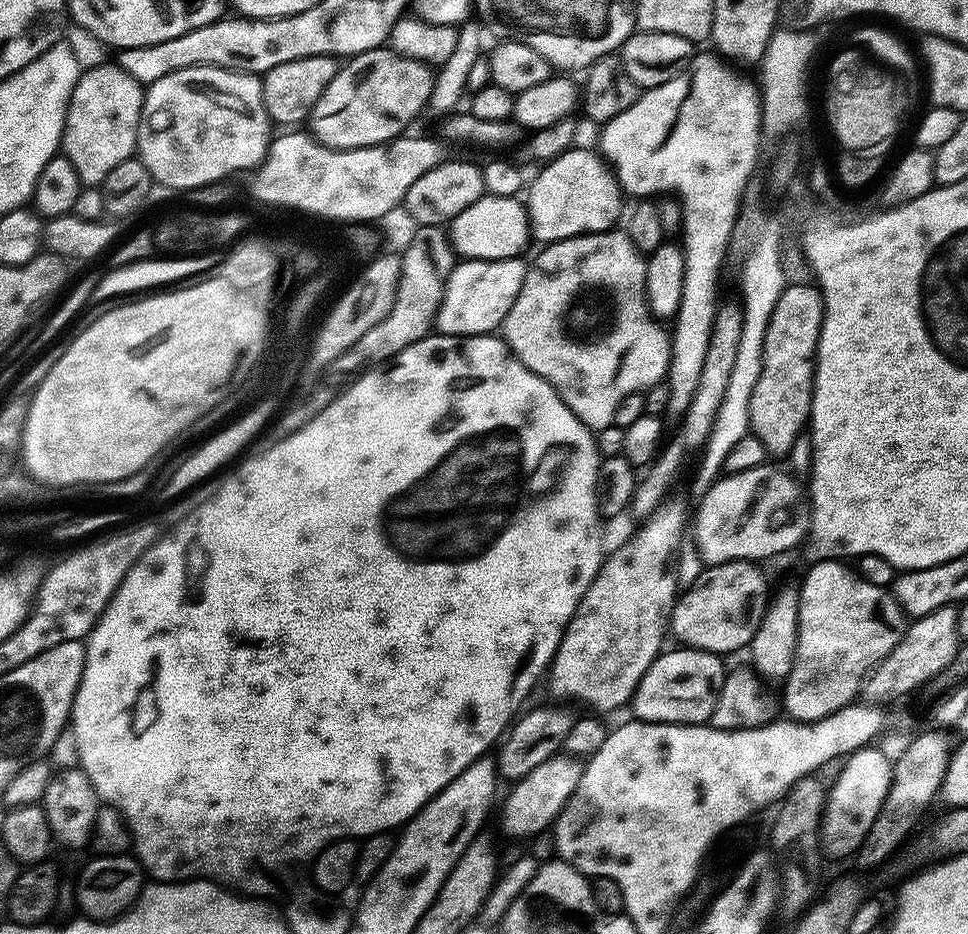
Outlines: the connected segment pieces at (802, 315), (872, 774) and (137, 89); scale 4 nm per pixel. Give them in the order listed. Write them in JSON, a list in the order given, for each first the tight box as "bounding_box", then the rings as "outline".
[{"bounding_box":[750,283,824,458],"outline":[[[789,283],[778,298],[778,302],[774,306],[774,310],[770,314],[770,322],[766,326],[766,338],[764,339],[764,361],[762,362],[762,370],[758,374],[758,382],[754,386],[754,394],[750,396],[750,432],[760,439],[762,444],[766,446],[766,450],[773,456],[780,458],[787,457],[792,451],[794,442],[809,427],[810,417],[812,415],[812,393],[816,386],[816,350],[820,347],[820,331],[824,325],[824,297],[820,294],[820,289],[815,283],[809,284],[792,284]]]},{"bounding_box":[820,747,893,857],"outline":[[[876,747],[859,748],[857,752],[851,753],[843,761],[844,769],[837,774],[836,781],[831,781],[828,804],[824,807],[824,823],[820,825],[820,838],[825,853],[828,851],[832,856],[850,855],[851,857],[865,847],[867,834],[874,825],[874,820],[878,818],[883,803],[886,802],[887,792],[890,790],[892,782],[893,757],[888,757],[882,749]]]},{"bounding_box":[62,62,145,185],"outline":[[[114,62],[81,71],[80,81],[68,103],[64,123],[62,155],[78,170],[81,185],[103,185],[106,174],[118,162],[133,159],[140,133],[140,112],[144,109],[145,89]]]}]

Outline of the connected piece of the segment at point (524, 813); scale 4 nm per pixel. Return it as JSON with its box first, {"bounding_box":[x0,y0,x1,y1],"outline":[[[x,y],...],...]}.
{"bounding_box":[500,754,583,841],"outline":[[[557,754],[550,757],[546,762],[539,763],[538,766],[526,774],[522,779],[515,781],[508,792],[508,797],[504,800],[504,809],[500,812],[500,828],[508,836],[513,836],[513,841],[527,841],[541,832],[547,831],[555,819],[560,815],[565,806],[565,802],[577,789],[578,782],[581,781],[583,763],[577,757],[567,754]]]}

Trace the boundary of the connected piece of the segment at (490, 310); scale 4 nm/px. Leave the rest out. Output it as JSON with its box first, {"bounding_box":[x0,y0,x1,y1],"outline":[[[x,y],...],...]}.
{"bounding_box":[434,259,526,336],"outline":[[[523,259],[514,260],[464,260],[453,267],[444,286],[444,297],[440,309],[436,311],[434,328],[441,336],[482,336],[492,334],[503,325],[510,306],[514,306],[514,298],[518,298],[518,290],[522,290],[526,264]]]}

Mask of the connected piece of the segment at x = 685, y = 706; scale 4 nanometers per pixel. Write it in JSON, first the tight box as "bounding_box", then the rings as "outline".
{"bounding_box":[630,646,726,724],"outline":[[[676,646],[673,652],[668,651],[661,651],[636,687],[636,695],[630,701],[635,719],[646,720],[649,724],[703,724],[711,721],[712,711],[726,675],[726,667],[720,661],[723,659],[715,652],[704,652],[700,648]]]}

